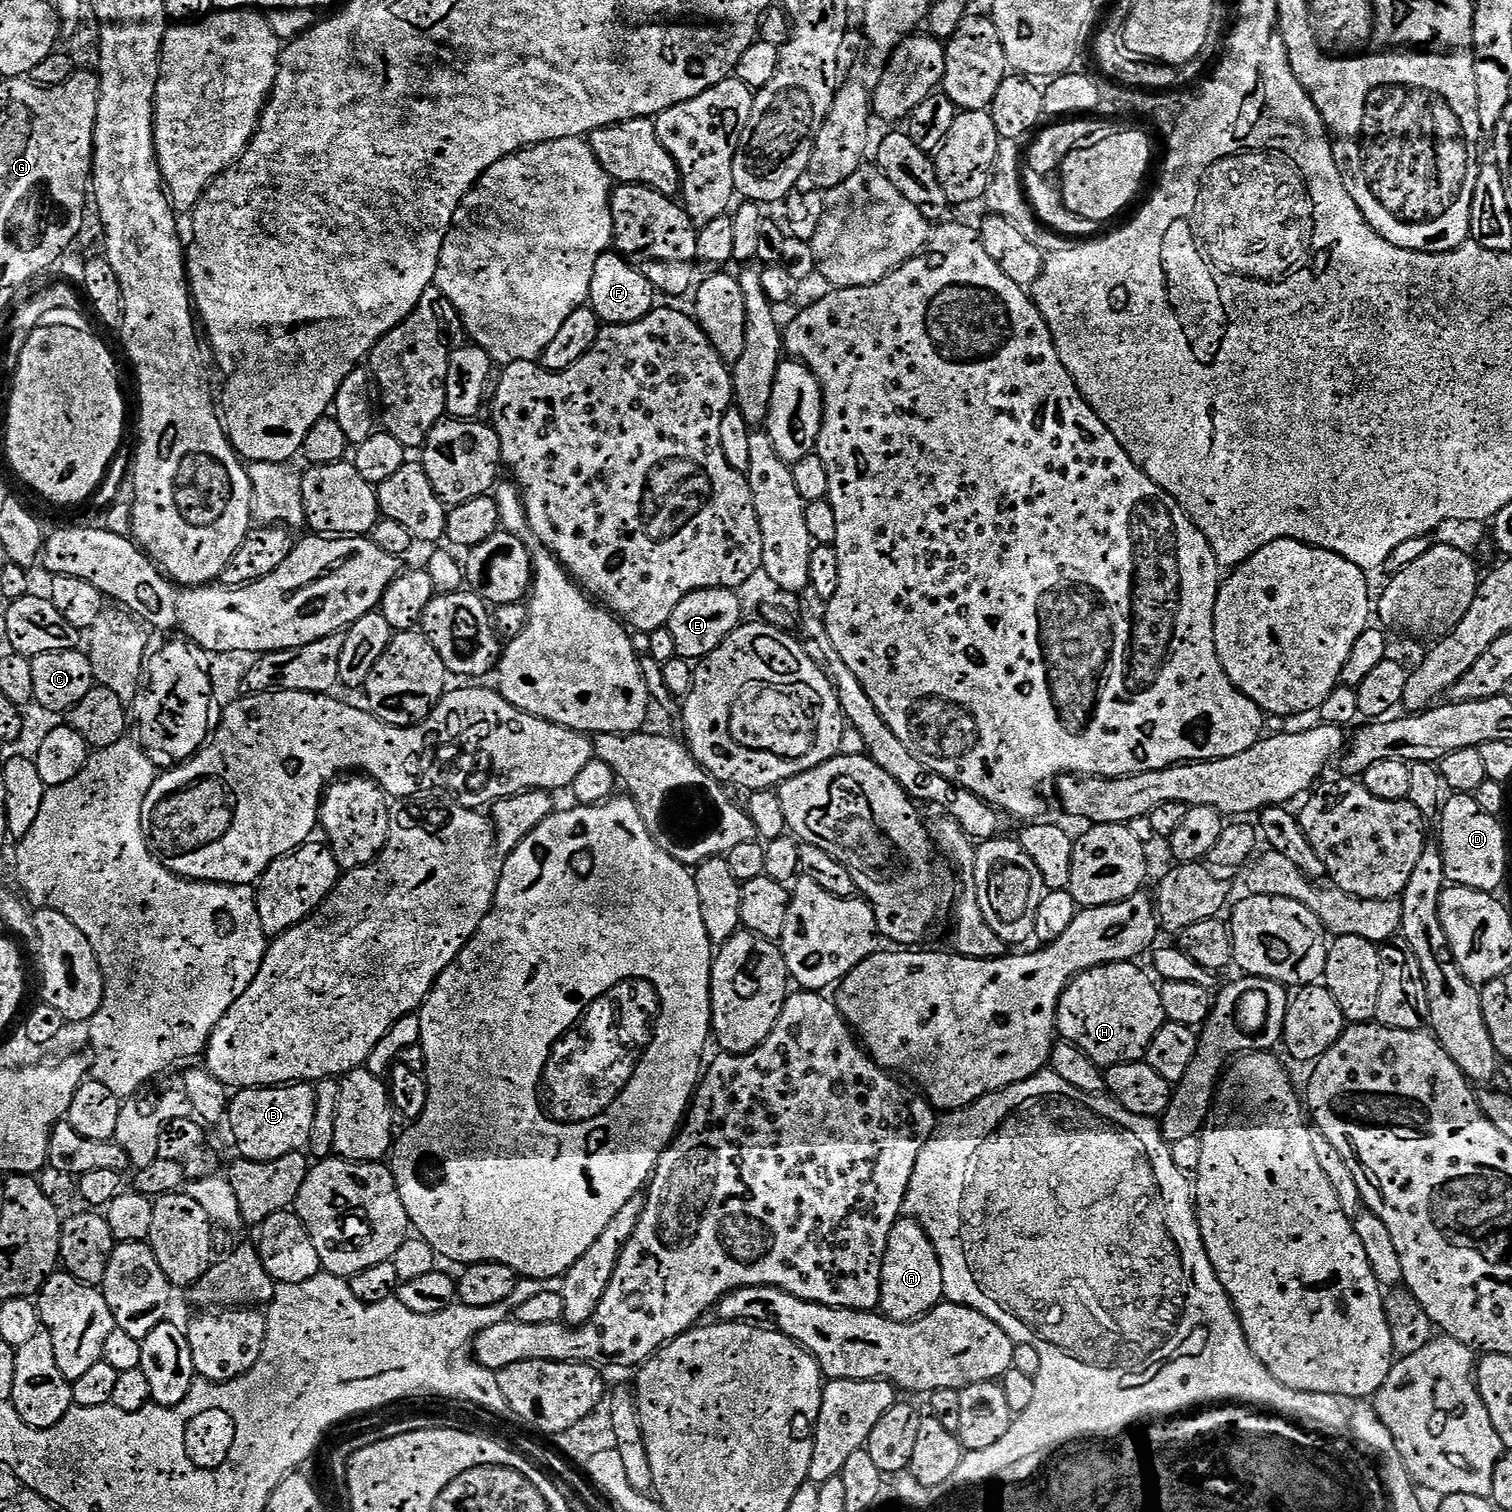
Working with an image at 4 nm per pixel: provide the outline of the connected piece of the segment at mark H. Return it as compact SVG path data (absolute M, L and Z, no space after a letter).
M1125 962L1090 968L1073 976L1060 995L1057 1033L1067 1043L1081 1048L1097 1066L1143 1061L1154 1034L1166 1023L1159 987L1152 985L1153 977L1147 971L1136 966Z

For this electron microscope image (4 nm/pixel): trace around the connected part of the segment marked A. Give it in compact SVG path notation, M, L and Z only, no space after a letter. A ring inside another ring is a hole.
M915 1219L897 1220L888 1239L888 1249L880 1275L879 1311L890 1320L911 1322L931 1312L943 1300L942 1266L932 1240Z

